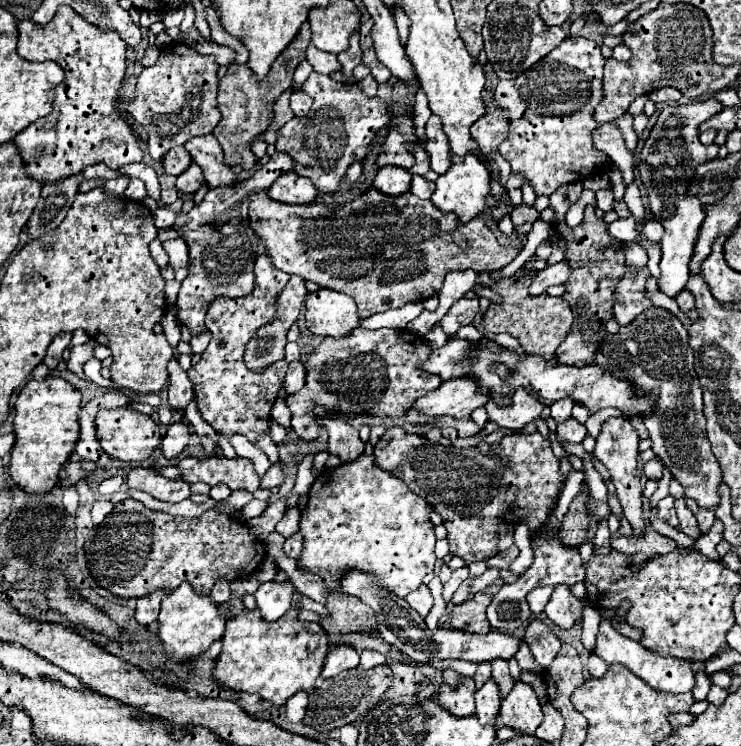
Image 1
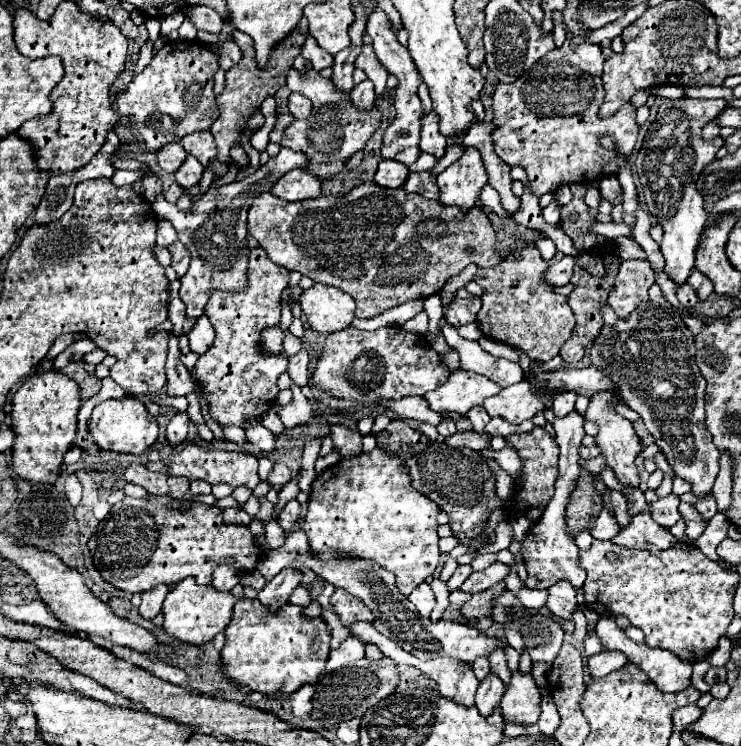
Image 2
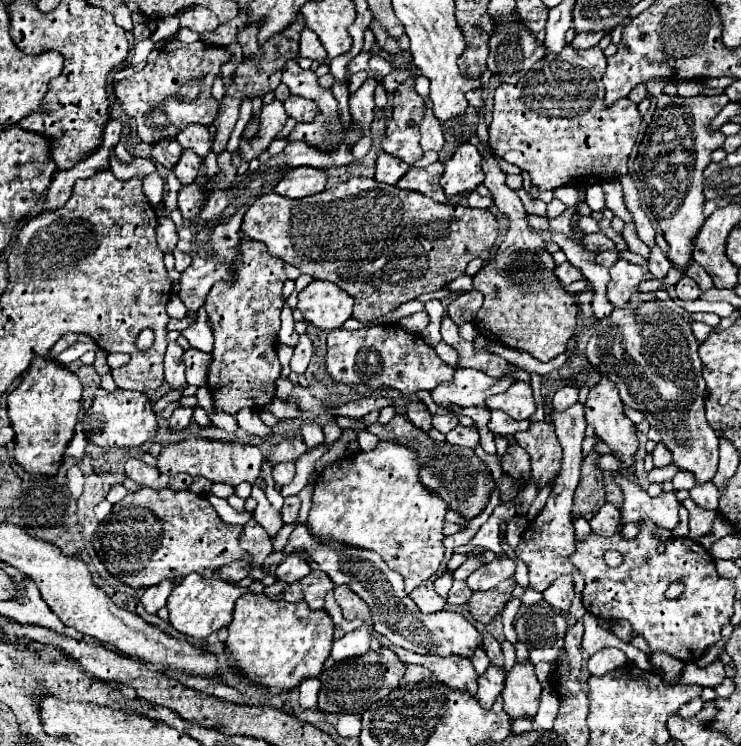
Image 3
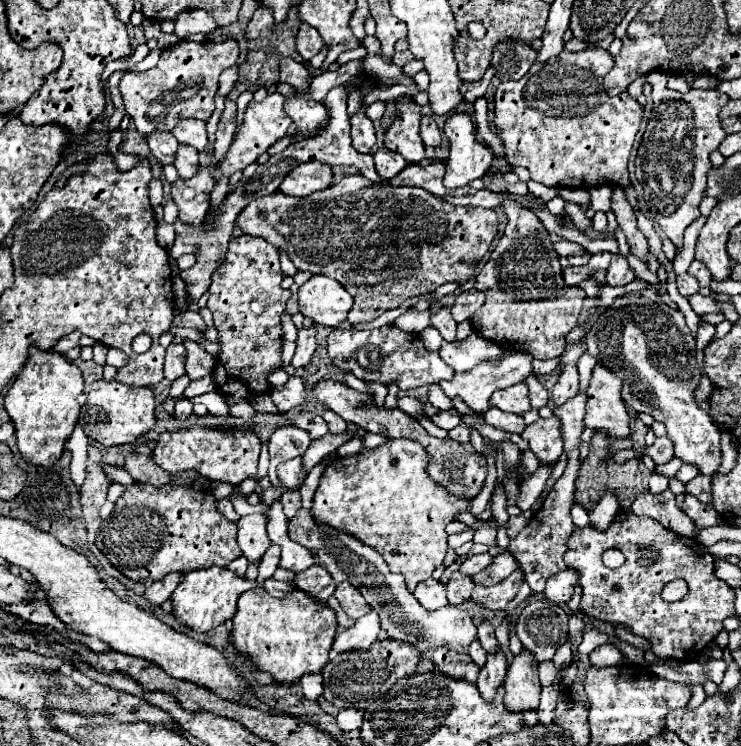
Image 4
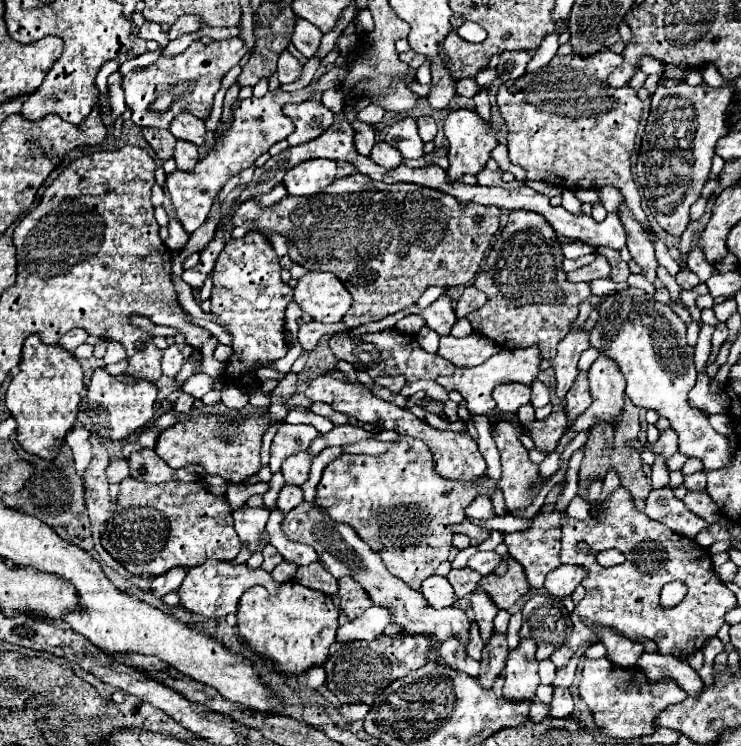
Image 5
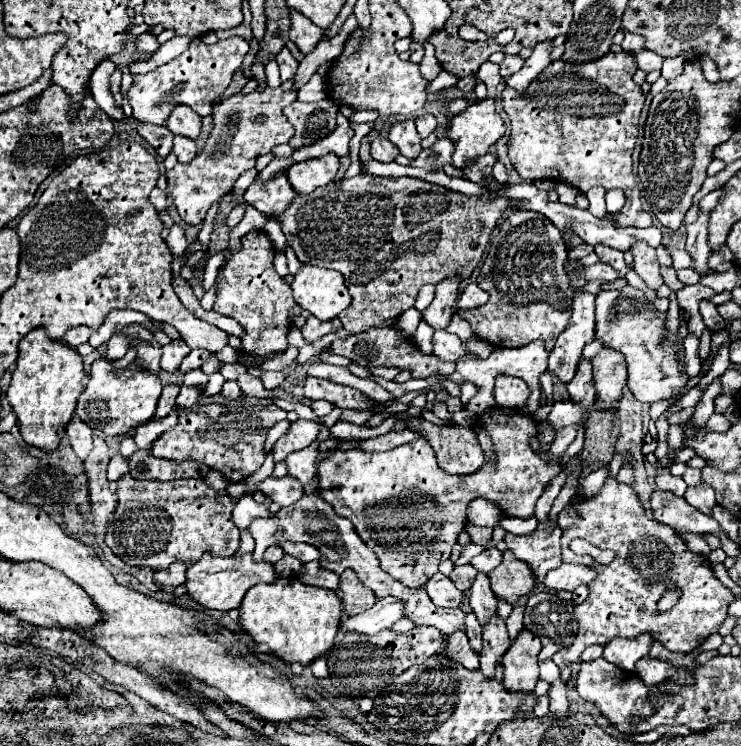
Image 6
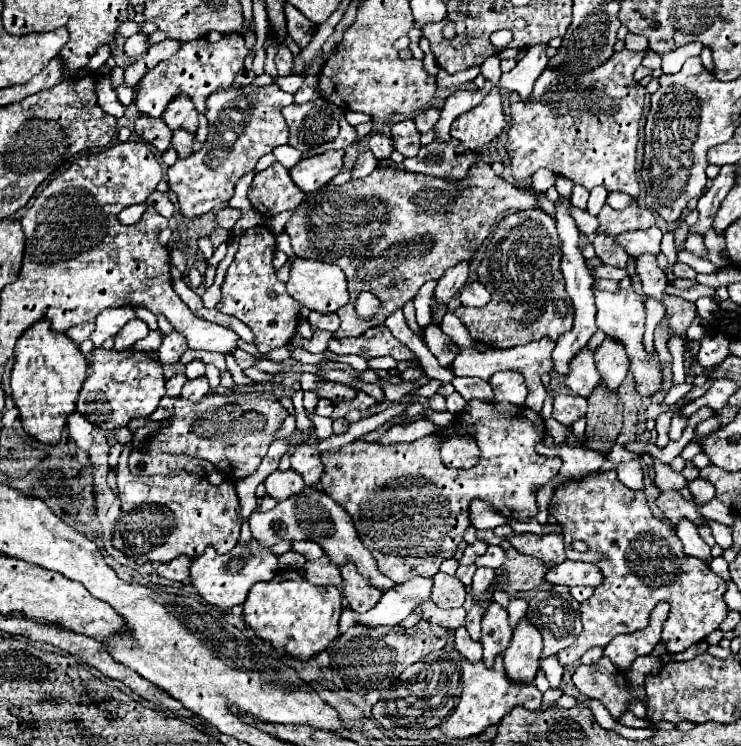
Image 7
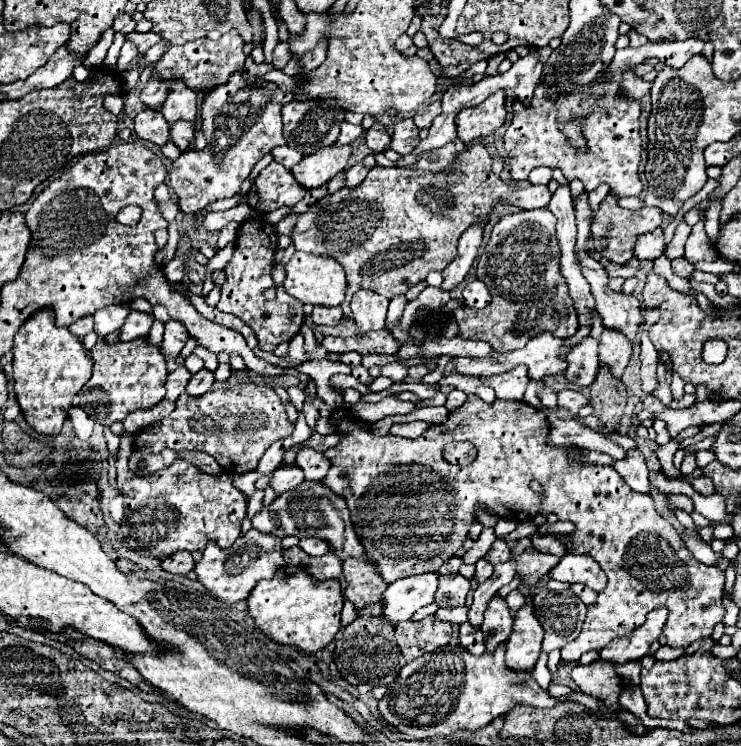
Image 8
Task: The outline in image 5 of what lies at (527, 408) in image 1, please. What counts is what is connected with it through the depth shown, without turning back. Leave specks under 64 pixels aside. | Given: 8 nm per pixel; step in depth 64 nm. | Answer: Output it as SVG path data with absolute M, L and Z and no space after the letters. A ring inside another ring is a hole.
M506 382L506 384L496 386L494 400L496 400L496 406L500 412L516 414L516 410L520 406L530 402L530 392L532 392L530 386L524 386L520 382Z

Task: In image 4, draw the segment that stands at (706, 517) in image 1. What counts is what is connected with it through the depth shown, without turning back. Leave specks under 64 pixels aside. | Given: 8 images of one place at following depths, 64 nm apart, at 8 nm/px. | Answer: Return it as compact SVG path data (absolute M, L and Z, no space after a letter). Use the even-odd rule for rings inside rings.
M698 474L686 484L686 494L694 494L702 502L710 502L710 476Z

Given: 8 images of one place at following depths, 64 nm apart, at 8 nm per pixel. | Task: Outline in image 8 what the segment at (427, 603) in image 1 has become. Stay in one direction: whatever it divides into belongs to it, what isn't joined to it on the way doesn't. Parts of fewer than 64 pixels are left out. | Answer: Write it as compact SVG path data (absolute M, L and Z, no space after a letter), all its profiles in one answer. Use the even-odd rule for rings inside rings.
M448 574L440 576L438 590L436 590L436 602L442 608L454 608L464 606L466 594L470 592L470 580L462 574Z

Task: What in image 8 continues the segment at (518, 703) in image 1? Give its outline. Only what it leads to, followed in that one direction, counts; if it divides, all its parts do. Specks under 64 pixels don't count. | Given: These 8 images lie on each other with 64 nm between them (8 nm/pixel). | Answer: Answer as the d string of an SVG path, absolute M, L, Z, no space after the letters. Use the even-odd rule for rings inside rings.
M526 596L526 604L514 616L514 628L506 642L506 664L516 670L532 670L540 648L544 630L534 616L532 596Z

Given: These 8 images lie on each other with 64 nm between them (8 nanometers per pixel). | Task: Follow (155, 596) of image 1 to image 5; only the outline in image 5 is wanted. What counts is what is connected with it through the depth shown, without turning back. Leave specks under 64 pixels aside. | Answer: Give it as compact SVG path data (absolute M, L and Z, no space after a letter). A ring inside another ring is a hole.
M172 568L170 572L166 572L166 574L160 574L160 576L154 576L152 578L152 592L156 594L156 596L166 596L168 592L172 592L172 590L178 590L180 588L180 584L182 584L182 580L184 580L184 568Z

